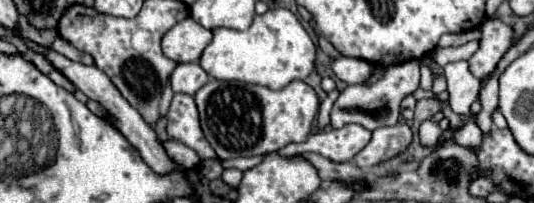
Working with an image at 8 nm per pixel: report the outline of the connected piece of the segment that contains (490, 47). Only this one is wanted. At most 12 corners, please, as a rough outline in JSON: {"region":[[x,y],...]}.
{"region":[[485,19],[479,51],[469,59],[477,79],[489,75],[513,43],[513,29]]}

